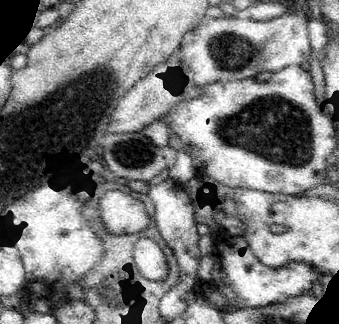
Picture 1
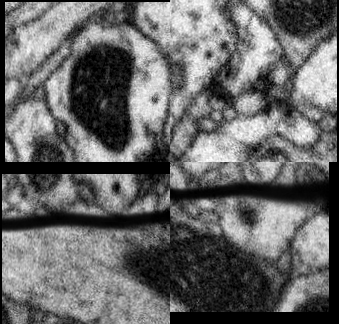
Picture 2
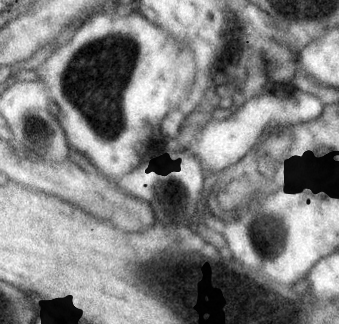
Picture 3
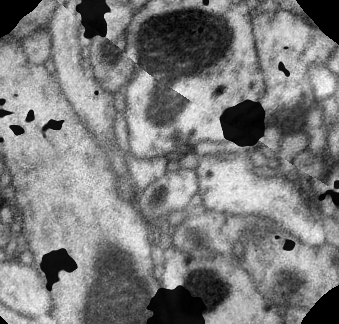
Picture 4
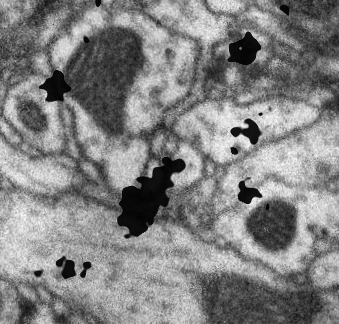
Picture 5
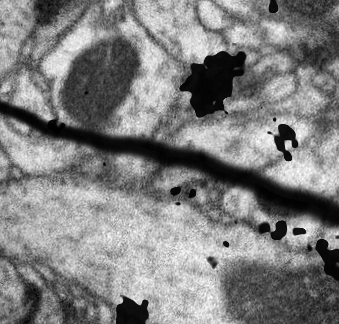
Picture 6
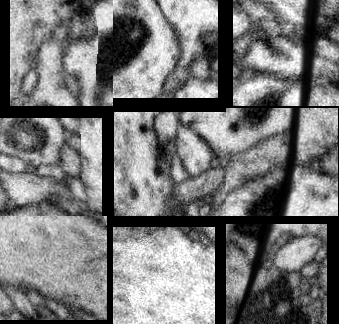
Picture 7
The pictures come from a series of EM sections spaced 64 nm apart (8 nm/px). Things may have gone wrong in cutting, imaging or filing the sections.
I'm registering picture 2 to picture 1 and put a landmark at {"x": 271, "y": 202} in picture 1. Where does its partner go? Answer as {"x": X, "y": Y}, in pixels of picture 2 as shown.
{"x": 169, "y": 65}

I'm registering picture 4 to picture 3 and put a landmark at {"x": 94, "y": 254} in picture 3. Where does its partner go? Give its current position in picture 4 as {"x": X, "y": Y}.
{"x": 73, "y": 182}

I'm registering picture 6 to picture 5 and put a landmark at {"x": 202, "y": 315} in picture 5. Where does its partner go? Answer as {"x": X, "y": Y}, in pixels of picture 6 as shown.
{"x": 208, "y": 299}

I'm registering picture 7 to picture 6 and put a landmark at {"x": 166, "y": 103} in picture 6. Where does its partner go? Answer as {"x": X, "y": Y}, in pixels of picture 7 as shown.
{"x": 175, "y": 65}

